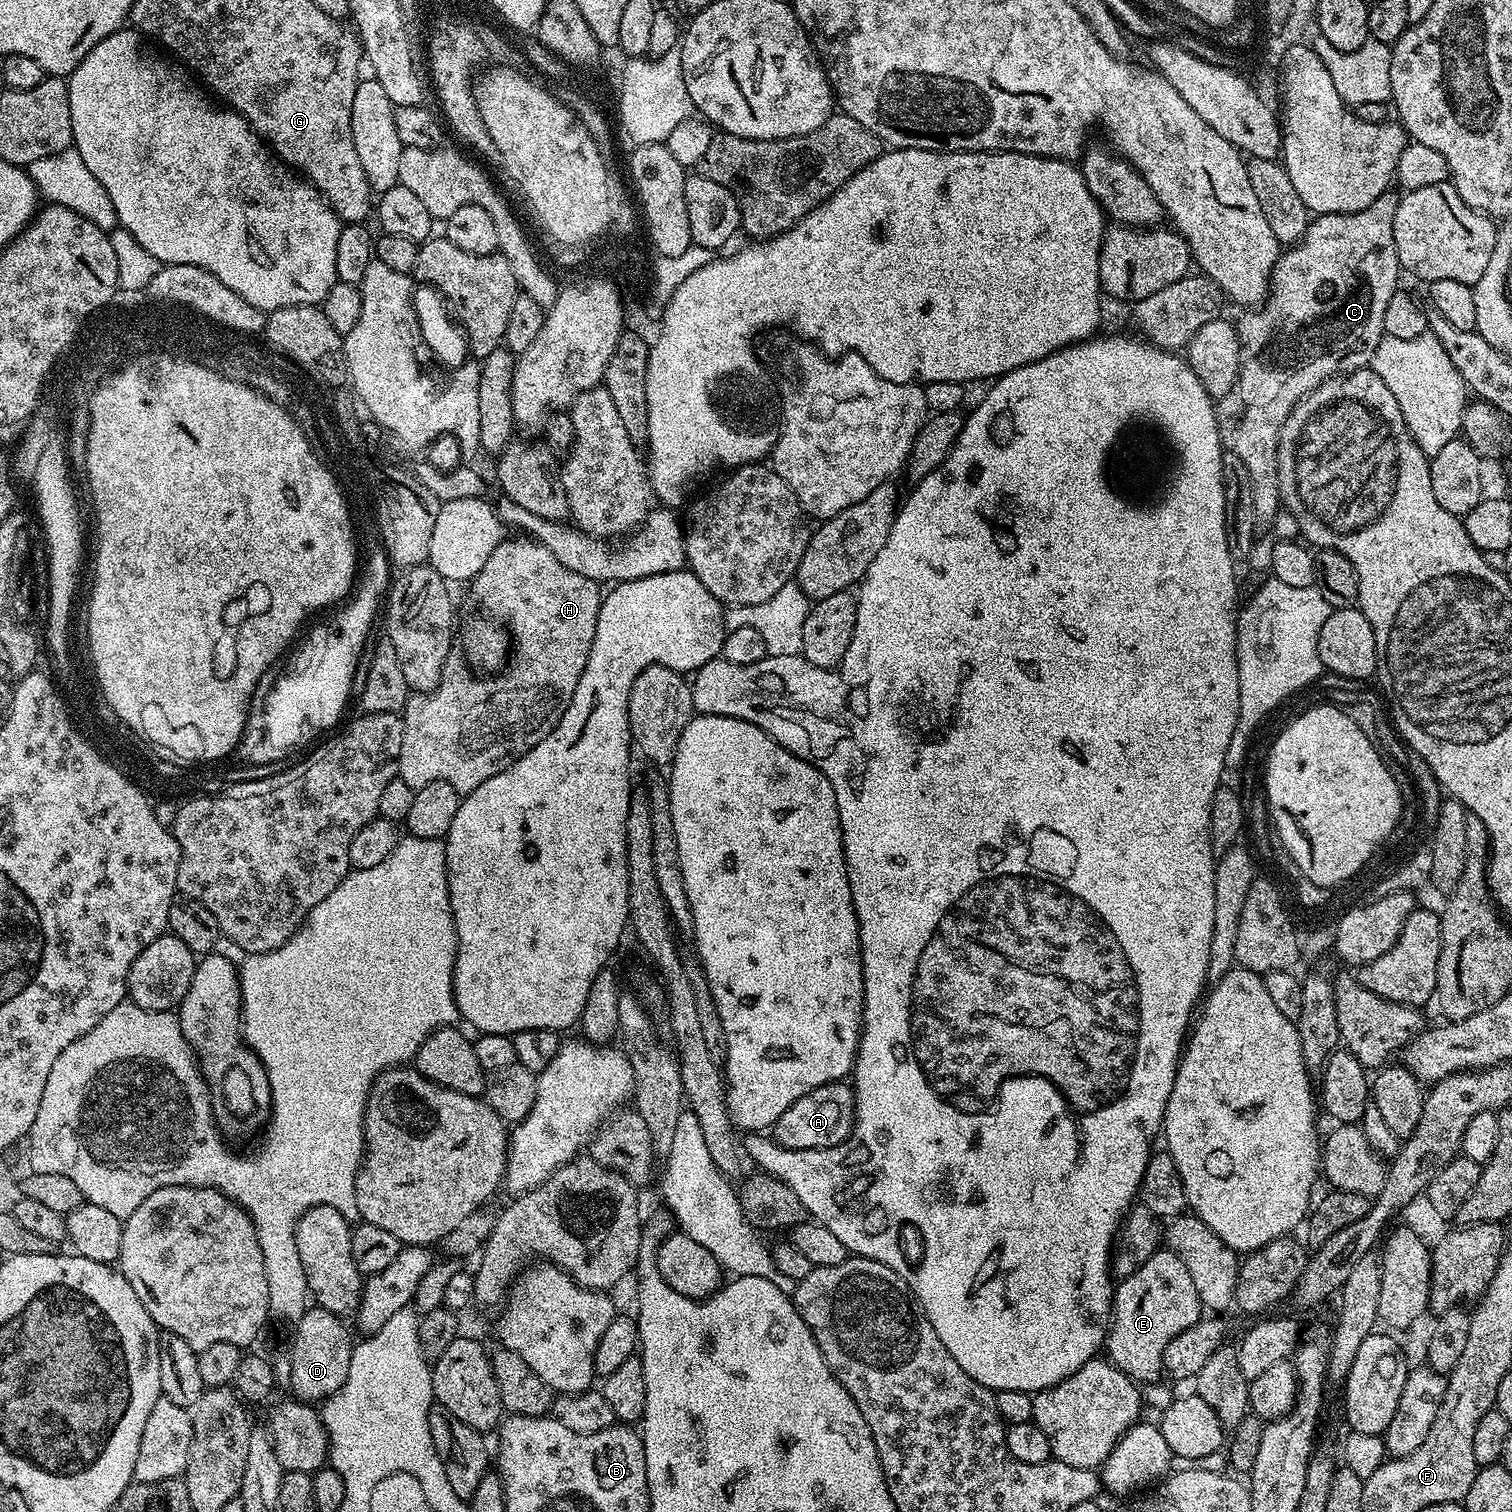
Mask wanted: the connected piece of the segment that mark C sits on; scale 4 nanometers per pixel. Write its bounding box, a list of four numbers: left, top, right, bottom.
[1215,194,1402,526]

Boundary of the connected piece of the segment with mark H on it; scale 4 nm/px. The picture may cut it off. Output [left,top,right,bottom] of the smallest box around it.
[396,538,602,794]

